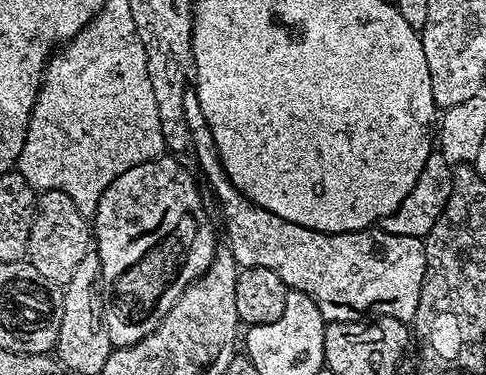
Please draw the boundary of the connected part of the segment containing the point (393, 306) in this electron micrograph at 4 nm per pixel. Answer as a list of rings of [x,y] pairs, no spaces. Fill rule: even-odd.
[[[193,89],[184,93],[184,118],[188,121],[188,129],[192,129],[190,151],[202,166],[202,173],[218,198],[226,239],[230,242],[228,249],[239,268],[272,269],[289,290],[312,297],[320,313],[332,323],[359,313],[413,320],[420,305],[420,289],[426,272],[426,244],[422,239],[400,237],[381,229],[317,231],[276,217],[276,213],[244,197],[226,176],[216,149],[216,137],[212,137],[212,129],[208,129],[208,117],[204,117],[200,97]]]

